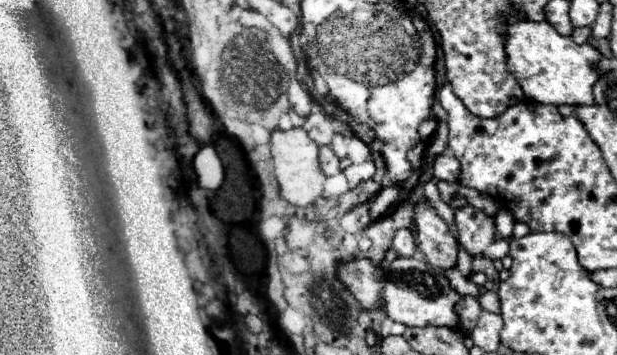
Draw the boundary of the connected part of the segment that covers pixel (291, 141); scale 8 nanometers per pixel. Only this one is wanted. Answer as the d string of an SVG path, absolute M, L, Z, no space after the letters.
M293 127L289 131L273 131L271 133L271 155L275 165L275 177L279 183L281 197L297 207L311 205L317 197L323 195L323 183L325 175L319 169L319 147L315 141L311 141L303 127Z

